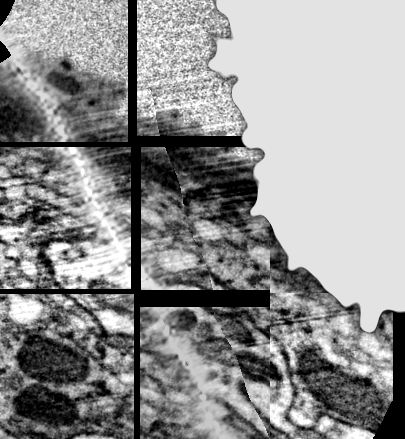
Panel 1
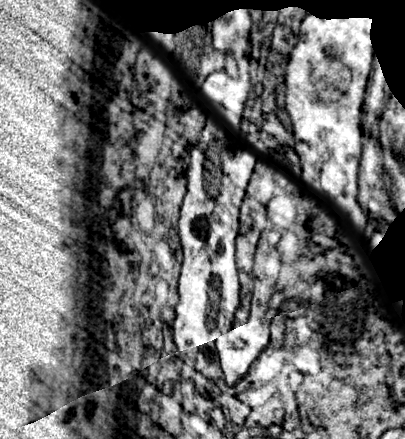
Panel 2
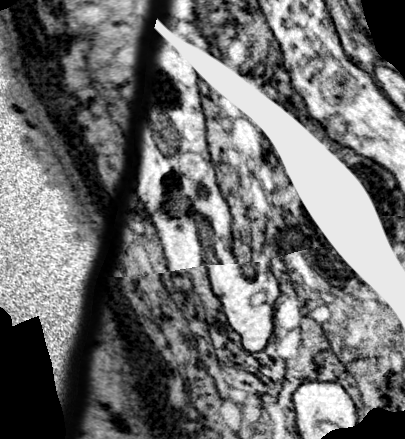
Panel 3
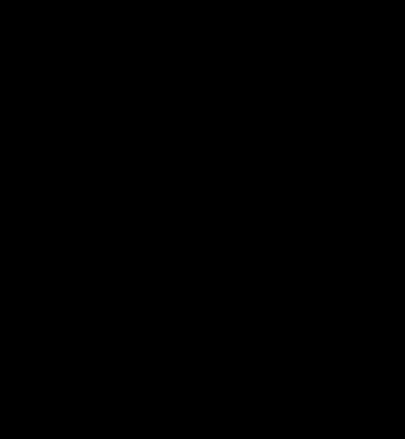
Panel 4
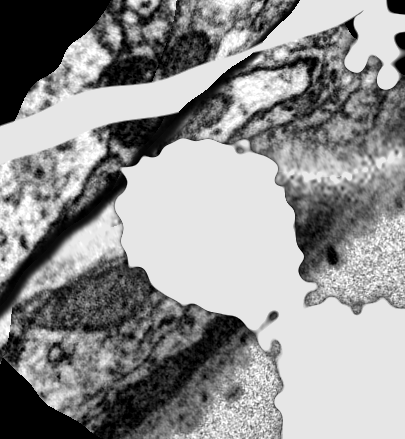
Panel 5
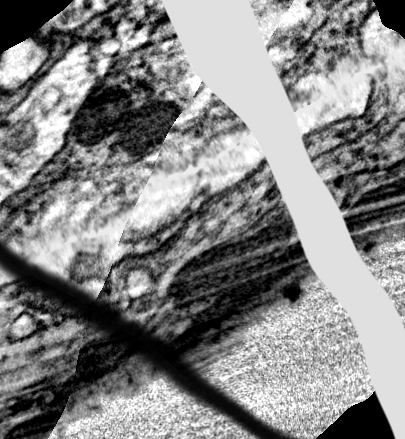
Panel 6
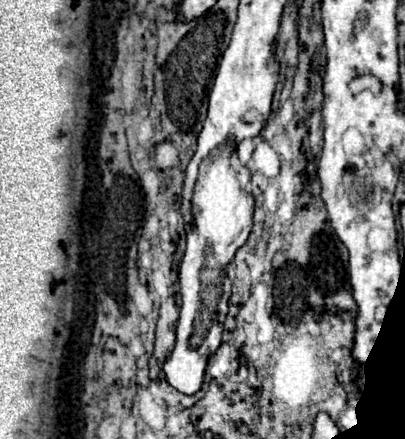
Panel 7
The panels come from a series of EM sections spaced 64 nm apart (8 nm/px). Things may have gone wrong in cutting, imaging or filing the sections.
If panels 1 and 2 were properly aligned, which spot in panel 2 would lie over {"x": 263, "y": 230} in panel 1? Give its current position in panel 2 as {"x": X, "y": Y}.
{"x": 124, "y": 166}

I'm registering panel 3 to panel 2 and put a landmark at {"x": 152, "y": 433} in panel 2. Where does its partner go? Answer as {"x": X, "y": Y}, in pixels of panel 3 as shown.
{"x": 197, "y": 421}

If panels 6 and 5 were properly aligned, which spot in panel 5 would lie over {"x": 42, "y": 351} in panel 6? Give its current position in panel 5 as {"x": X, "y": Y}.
{"x": 87, "y": 369}

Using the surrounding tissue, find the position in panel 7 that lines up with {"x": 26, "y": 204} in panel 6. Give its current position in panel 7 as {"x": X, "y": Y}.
{"x": 307, "y": 152}

